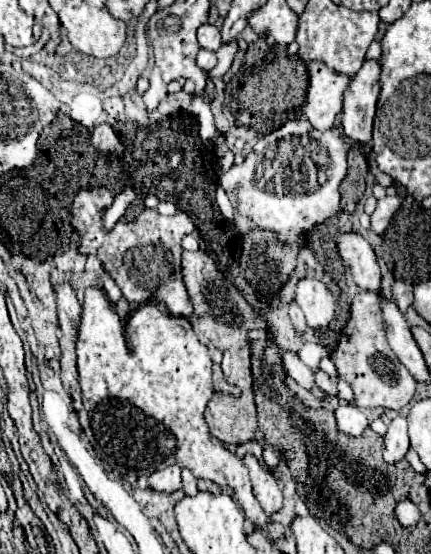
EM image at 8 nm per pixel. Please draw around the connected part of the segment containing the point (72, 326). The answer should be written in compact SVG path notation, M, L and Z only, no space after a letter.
M62 283L56 287L56 303L58 303L58 317L62 329L62 339L60 339L62 383L64 389L72 395L72 399L80 401L82 391L78 385L78 369L76 369L76 339L78 339L78 321L82 315L82 307L70 283Z

